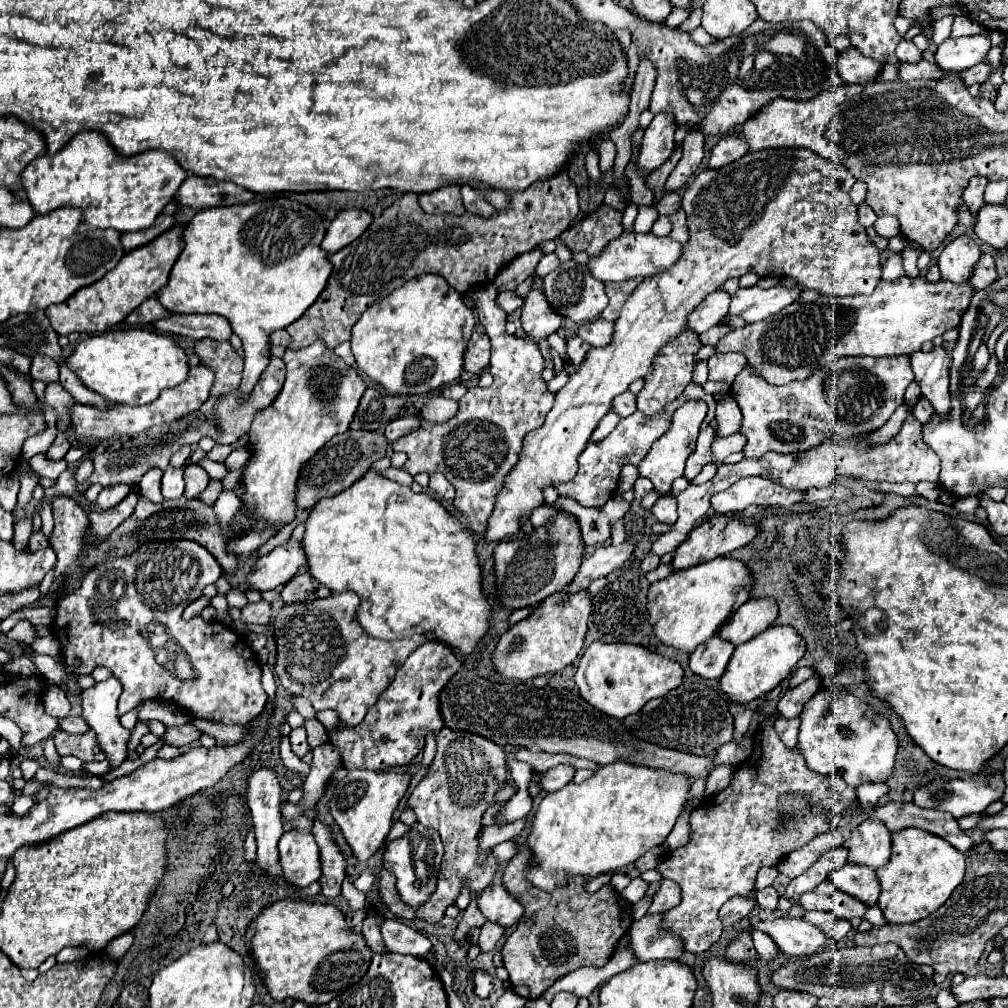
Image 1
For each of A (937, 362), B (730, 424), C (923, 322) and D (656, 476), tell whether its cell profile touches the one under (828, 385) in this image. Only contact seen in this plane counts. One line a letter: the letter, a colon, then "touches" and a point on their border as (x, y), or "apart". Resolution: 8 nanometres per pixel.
A: touches (911, 366)
B: touches (738, 409)
C: touches (783, 383)
D: apart

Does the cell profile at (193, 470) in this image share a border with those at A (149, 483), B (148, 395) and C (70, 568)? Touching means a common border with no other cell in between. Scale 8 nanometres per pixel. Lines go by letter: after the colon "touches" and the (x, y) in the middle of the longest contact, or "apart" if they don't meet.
A: apart
B: apart
C: touches (190, 497)

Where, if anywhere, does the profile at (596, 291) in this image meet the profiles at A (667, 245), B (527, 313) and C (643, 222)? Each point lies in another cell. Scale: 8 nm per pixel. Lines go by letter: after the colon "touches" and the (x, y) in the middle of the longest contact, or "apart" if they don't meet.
A: touches (593, 275)
B: touches (550, 304)
C: apart

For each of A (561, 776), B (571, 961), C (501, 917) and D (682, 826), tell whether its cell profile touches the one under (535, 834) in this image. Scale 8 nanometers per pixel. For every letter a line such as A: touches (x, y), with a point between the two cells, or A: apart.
A: touches (560, 788)
B: touches (537, 887)
C: apart
D: touches (673, 827)

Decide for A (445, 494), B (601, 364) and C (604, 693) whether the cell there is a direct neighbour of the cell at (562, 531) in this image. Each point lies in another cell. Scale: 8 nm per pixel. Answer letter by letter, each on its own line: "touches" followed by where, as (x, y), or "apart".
A: apart
B: touches (503, 541)
C: apart

